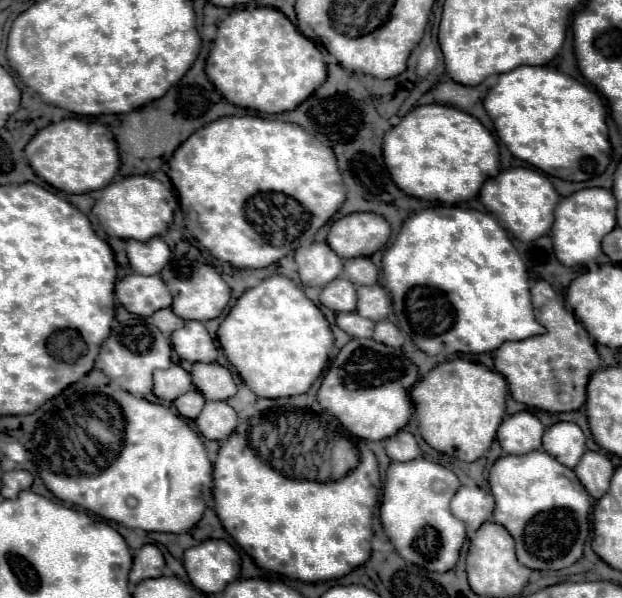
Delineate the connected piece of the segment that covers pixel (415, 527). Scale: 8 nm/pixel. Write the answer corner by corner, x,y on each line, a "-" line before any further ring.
425,458
389,464
379,516
385,536
403,560
431,572
447,572
459,562
465,524
449,510
449,502
459,486
459,478
451,470

